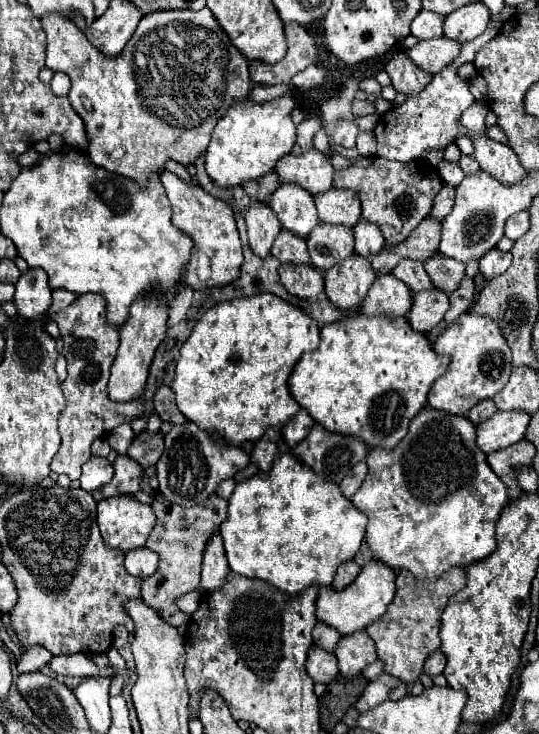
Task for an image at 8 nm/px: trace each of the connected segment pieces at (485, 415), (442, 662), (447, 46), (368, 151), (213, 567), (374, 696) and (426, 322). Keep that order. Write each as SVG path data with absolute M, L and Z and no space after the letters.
M490 398L490 400L484 400L484 402L478 402L478 404L468 412L468 420L470 420L472 424L480 424L482 420L488 420L496 410L498 410L498 408L496 408L496 404L494 404L492 398Z
M436 650L436 652L432 652L432 656L426 660L424 672L426 672L428 676L436 676L436 674L444 672L444 666L446 666L446 656L444 656L442 650Z
M446 36L418 42L414 48L408 48L406 54L414 64L418 64L422 70L436 74L444 66L448 66L458 56L462 44L458 40L450 40Z
M360 130L356 150L358 150L362 156L374 156L374 154L376 154L376 140L374 140L374 134Z
M214 532L214 536L210 536L210 544L206 544L206 552L204 552L204 560L202 560L200 592L218 590L224 584L224 578L228 576L228 572L230 572L230 568L226 564L220 532Z
M380 674L376 680L372 680L364 694L358 698L358 702L354 704L354 708L358 712L366 712L374 706L378 706L382 700L400 700L402 696L406 696L406 682L390 676L390 674Z
M428 288L426 292L416 292L408 314L408 322L418 332L432 330L448 310L448 296L438 288Z

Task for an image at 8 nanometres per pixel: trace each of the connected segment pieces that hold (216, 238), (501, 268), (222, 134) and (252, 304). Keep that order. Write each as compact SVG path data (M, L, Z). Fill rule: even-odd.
M164 170L160 174L160 178L166 188L166 196L172 204L174 226L180 228L182 232L190 234L194 240L194 254L190 258L188 270L186 270L182 282L194 290L202 290L208 286L224 286L224 284L234 282L240 274L240 266L244 262L244 256L242 256L242 242L238 236L232 208L224 200L218 200L218 198L206 194L206 190L202 190L200 184L186 182L170 170ZM200 256L206 256L210 260L210 274L204 280L198 276L198 258Z
M492 248L490 252L486 252L486 256L482 256L480 260L480 272L484 274L486 280L504 274L512 264L512 254L510 252L502 252L498 248Z
M290 96L264 104L254 100L236 100L212 132L212 140L206 150L208 176L218 186L238 186L246 180L258 180L268 174L282 156L290 154L296 142L296 124L292 122L292 112L296 106L296 100Z
M256 294L256 296L248 296L248 298L240 298L240 300L230 300L230 302L220 302L216 306L212 306L210 310L204 312L204 316L198 320L196 328L192 330L190 338L184 342L184 346L180 348L180 360L176 364L176 378L172 382L172 390L176 394L176 404L180 408L180 412L196 422L200 428L208 430L208 432L218 432L220 436L224 436L230 444L242 444L244 440L258 440L262 436L262 430L272 426L272 428L282 428L300 408L300 404L294 400L294 396L290 394L288 390L288 378L292 374L292 368L296 366L296 360L304 354L304 352L312 352L320 346L320 328L318 328L318 322L304 310L300 310L298 306L274 296L274 294Z

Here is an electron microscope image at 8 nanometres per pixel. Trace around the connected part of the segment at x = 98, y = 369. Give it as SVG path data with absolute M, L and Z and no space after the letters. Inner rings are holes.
M82 294L56 314L56 324L60 328L64 348L62 354L68 360L68 378L62 382L62 392L66 398L66 408L58 418L58 428L62 436L62 446L54 456L50 468L56 474L66 474L70 480L82 476L82 464L90 460L90 446L96 438L104 438L122 422L130 422L134 416L142 416L142 400L134 402L112 402L106 394L110 366L118 350L118 332L106 324L106 302L100 294Z

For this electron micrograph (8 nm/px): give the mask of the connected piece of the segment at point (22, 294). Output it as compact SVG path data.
M30 268L16 282L14 304L22 318L42 318L42 314L50 308L52 290L48 286L48 276L40 268Z

